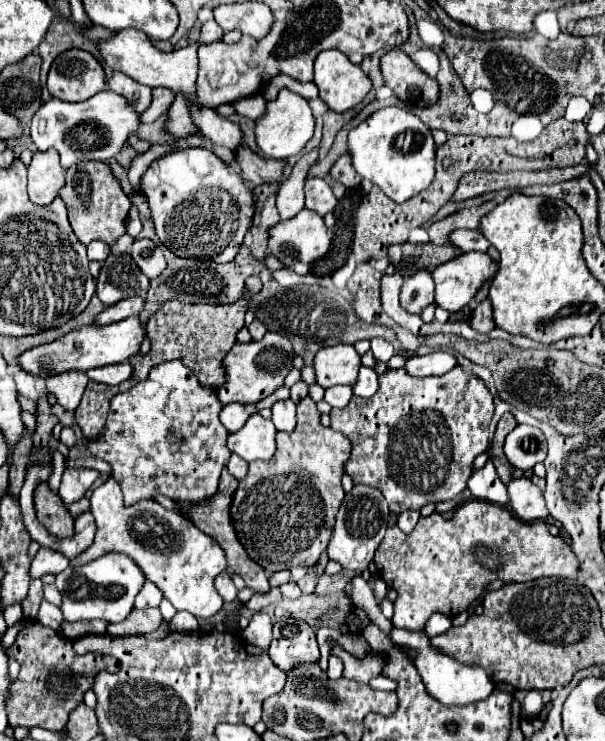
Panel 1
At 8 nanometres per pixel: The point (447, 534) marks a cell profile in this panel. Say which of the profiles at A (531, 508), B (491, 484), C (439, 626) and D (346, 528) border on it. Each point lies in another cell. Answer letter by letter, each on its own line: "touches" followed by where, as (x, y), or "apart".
A: touches (522, 520)
B: touches (489, 502)
C: touches (432, 614)
D: touches (379, 543)

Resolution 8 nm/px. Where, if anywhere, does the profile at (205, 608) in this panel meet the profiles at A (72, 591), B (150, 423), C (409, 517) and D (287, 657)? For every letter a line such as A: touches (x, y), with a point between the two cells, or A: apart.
A: touches (115, 552)
B: touches (122, 494)
C: apart
D: apart

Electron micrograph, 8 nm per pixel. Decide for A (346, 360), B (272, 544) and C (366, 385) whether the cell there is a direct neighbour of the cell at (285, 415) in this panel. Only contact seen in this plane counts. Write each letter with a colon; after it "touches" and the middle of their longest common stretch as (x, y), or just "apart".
A: apart
B: touches (295, 423)
C: apart

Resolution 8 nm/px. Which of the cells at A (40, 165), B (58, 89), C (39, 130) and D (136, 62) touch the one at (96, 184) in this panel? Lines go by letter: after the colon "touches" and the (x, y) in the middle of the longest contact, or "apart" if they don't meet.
A: touches (64, 182)
B: apart
C: touches (87, 160)
D: apart

